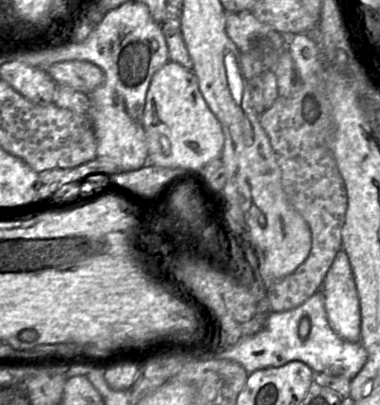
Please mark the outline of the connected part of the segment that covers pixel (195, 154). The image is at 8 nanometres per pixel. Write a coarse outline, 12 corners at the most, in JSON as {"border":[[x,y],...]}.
{"border":[[170,60],[144,106],[147,164],[198,177],[222,126],[196,75]]}

